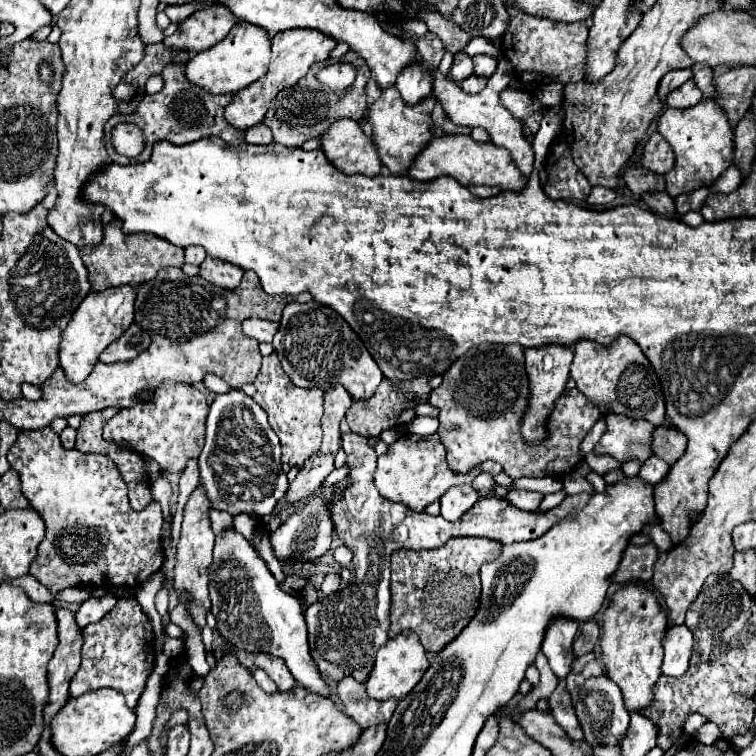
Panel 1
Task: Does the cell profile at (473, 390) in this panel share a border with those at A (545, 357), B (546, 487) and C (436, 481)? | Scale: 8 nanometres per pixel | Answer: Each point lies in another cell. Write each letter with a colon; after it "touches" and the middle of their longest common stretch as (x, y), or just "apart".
A: touches (526, 407)
B: touches (538, 477)
C: touches (468, 471)

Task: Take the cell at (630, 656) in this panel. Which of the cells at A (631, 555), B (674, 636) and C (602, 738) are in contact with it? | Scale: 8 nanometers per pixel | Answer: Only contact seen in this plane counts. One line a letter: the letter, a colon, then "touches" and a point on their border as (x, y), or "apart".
A: touches (635, 583)
B: touches (662, 649)
C: touches (620, 690)

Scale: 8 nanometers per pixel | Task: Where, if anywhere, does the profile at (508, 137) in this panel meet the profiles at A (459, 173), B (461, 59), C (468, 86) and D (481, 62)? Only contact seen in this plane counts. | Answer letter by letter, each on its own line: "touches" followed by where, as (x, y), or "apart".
A: touches (509, 157)
B: touches (452, 79)
C: touches (475, 92)
D: touches (495, 69)

